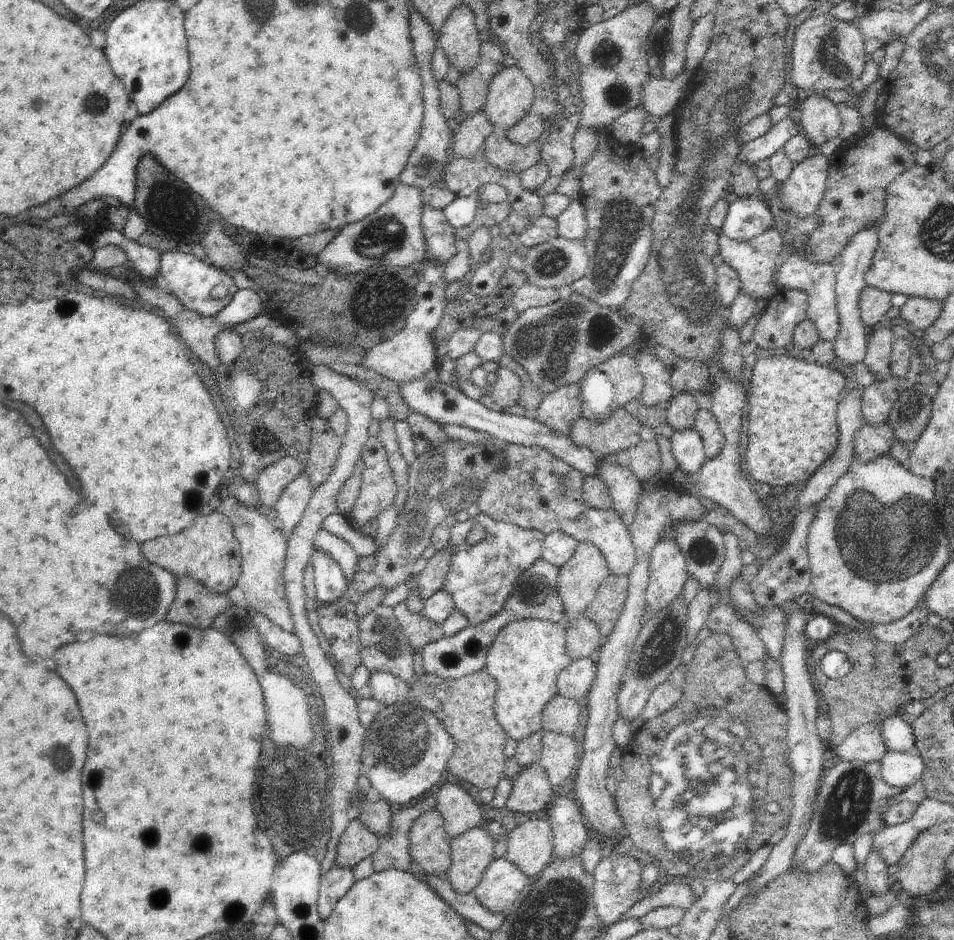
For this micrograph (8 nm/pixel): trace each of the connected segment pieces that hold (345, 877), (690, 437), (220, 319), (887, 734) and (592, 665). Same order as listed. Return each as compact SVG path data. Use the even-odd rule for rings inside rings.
M335 864L321 877L318 910L320 918L324 922L332 914L336 903L350 890L354 883L352 870L340 868Z
M686 428L682 432L674 432L671 438L672 454L679 469L686 475L696 477L702 464L706 462L703 441L694 428Z
M250 288L237 290L232 301L214 319L220 327L234 328L254 318L260 314L261 299L259 295Z
M898 714L880 722L884 746L890 751L917 753L912 725L900 717Z
M592 657L573 661L558 674L557 694L576 701L582 696L586 697L594 682L597 669L597 663Z

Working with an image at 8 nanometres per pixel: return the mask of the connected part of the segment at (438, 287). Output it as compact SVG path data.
M428 262L425 263L424 274L422 274L422 279L418 286L416 286L417 306L414 308L414 312L408 316L407 326L401 332L398 332L396 336L390 338L390 340L386 340L382 344L368 349L361 364L364 368L374 370L379 376L390 378L402 384L408 384L408 382L414 382L414 380L422 380L428 370L439 367L440 364L436 355L437 351L435 341L433 340L433 333L442 321L444 308L447 304L446 289L449 283L444 280L444 272L447 264L434 264L434 266L430 266Z

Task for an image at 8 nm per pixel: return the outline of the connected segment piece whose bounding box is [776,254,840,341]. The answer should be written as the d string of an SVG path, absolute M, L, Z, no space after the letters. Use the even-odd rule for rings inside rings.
M791 254L786 258L782 266L776 270L779 289L804 290L808 294L808 316L809 320L816 326L819 341L835 341L840 330L839 315L837 310L837 295L835 285L837 282L837 268L834 264L812 264L806 262L797 254Z

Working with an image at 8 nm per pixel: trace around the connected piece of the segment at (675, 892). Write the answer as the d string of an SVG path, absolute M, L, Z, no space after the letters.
M664 879L662 888L657 893L644 892L639 902L636 902L628 912L624 912L622 920L641 919L648 912L659 907L677 907L686 911L692 907L696 896L692 888L686 884L670 883L668 879Z

